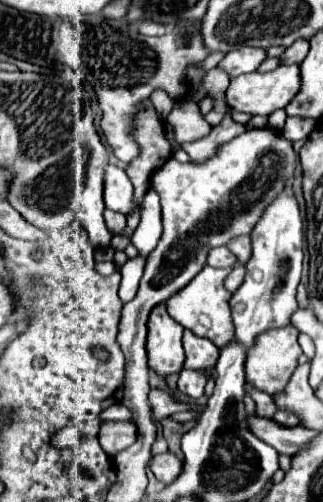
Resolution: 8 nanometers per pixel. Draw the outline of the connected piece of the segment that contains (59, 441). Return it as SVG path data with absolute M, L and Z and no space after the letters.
M64 427L62 431L58 431L54 437L52 437L52 445L54 447L74 447L74 445L80 445L82 441L82 435L74 429L74 427Z

